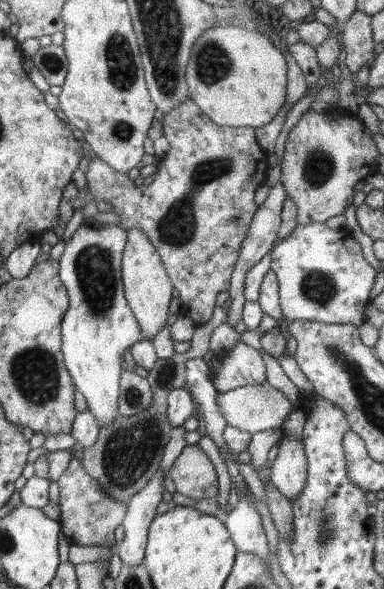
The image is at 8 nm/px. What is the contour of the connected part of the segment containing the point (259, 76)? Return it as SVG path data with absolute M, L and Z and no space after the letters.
M253 25L208 29L194 45L186 68L189 97L216 124L262 127L270 123L287 98L285 55Z

